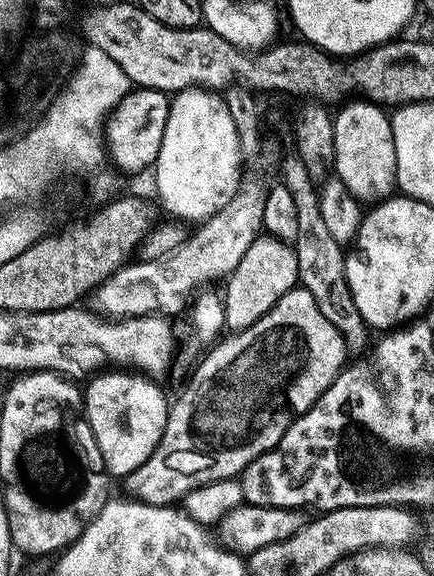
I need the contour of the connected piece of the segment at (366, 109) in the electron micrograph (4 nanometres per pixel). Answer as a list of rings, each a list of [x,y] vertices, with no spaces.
[[[364,99],[346,104],[341,117],[334,120],[335,175],[362,203],[380,203],[394,196],[397,189],[397,156],[390,114],[382,106]]]

